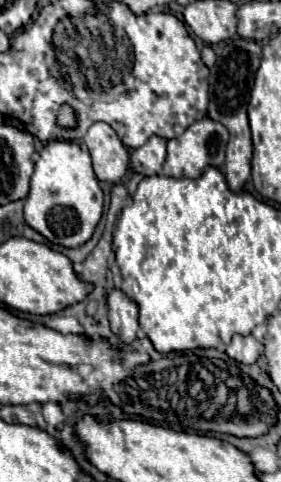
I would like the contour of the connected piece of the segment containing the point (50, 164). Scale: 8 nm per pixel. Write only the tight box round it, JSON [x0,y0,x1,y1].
[24,142,104,248]

